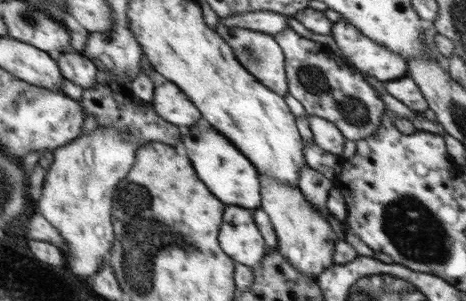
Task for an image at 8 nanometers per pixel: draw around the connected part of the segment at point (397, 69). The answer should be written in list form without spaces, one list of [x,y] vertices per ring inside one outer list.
[[[345,18],[334,22],[331,35],[343,55],[357,65],[358,71],[373,74],[384,83],[408,75],[408,61],[404,57],[366,37]]]

